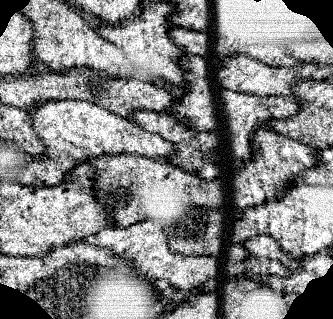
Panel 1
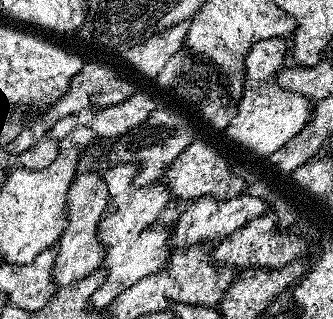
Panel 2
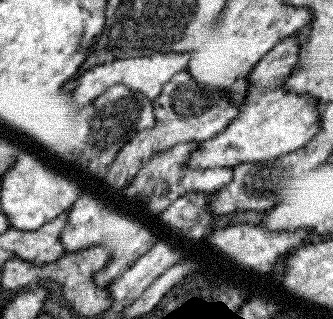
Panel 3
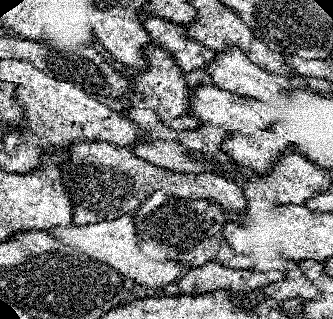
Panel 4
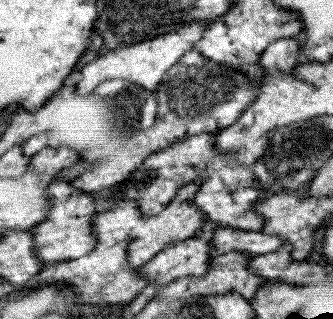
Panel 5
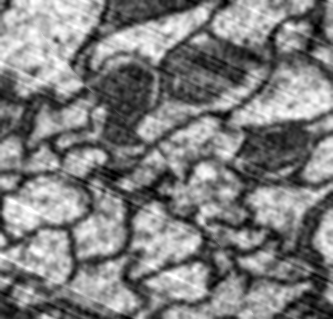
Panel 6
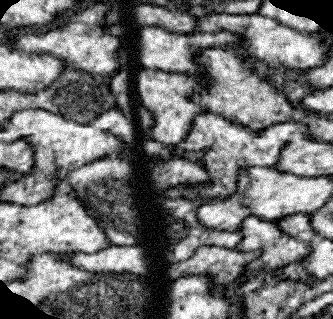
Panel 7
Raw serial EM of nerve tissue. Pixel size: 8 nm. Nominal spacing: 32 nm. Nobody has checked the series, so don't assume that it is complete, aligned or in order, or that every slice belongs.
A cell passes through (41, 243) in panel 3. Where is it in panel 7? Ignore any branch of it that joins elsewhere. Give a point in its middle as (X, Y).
(309, 153)

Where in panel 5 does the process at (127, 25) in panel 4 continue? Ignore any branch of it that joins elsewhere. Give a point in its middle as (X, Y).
(295, 219)

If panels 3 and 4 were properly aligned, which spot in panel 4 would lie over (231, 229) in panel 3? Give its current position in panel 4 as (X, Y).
(132, 62)

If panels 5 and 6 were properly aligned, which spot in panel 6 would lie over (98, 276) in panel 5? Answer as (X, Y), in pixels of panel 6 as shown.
(92, 295)

